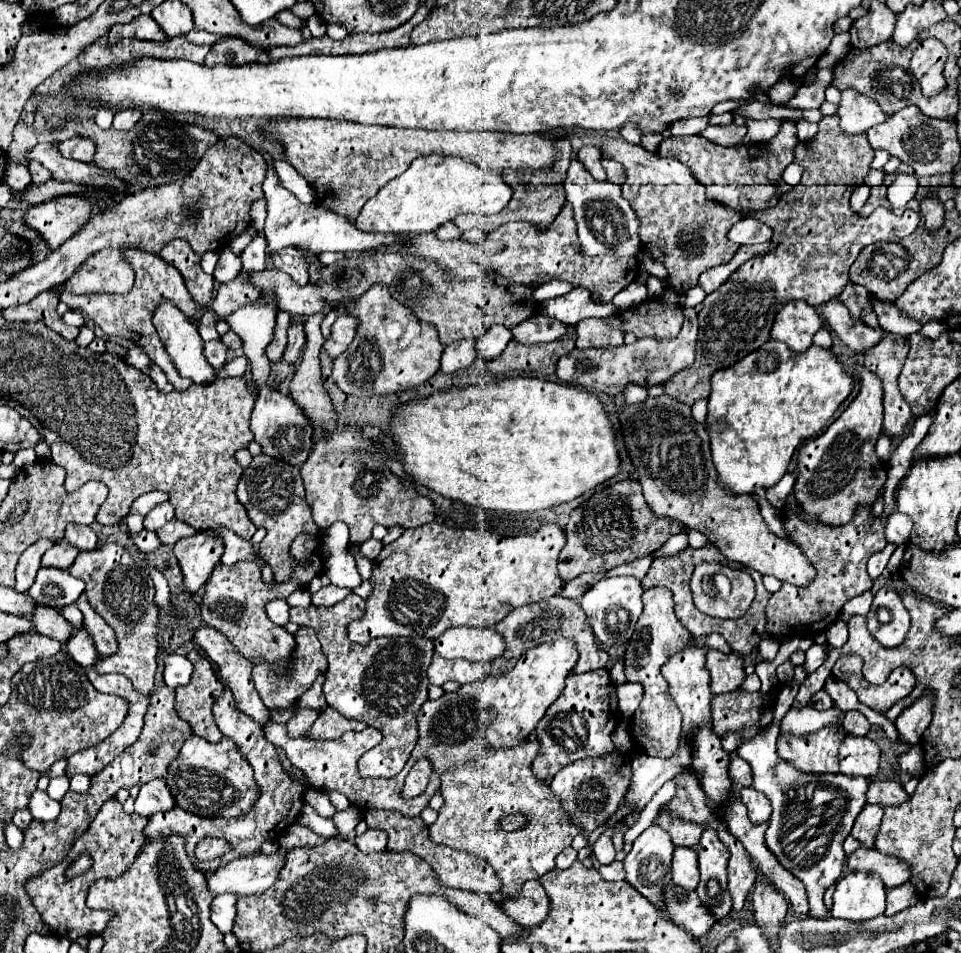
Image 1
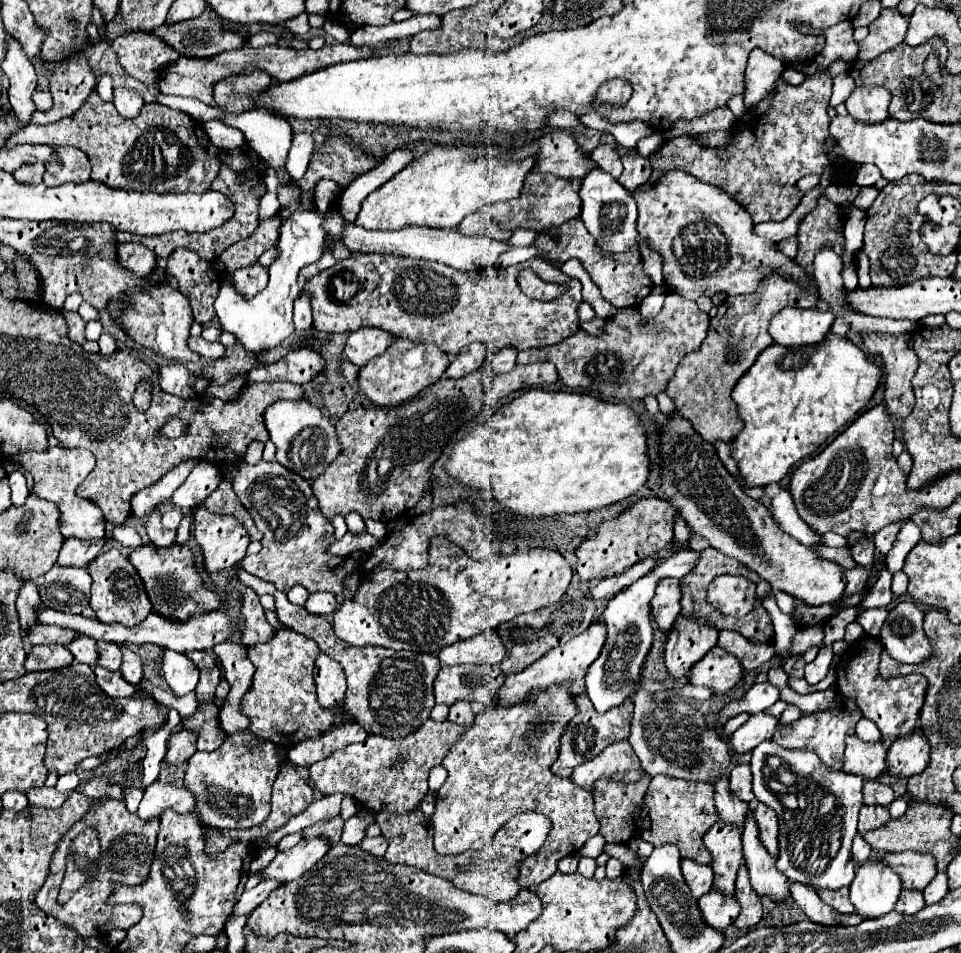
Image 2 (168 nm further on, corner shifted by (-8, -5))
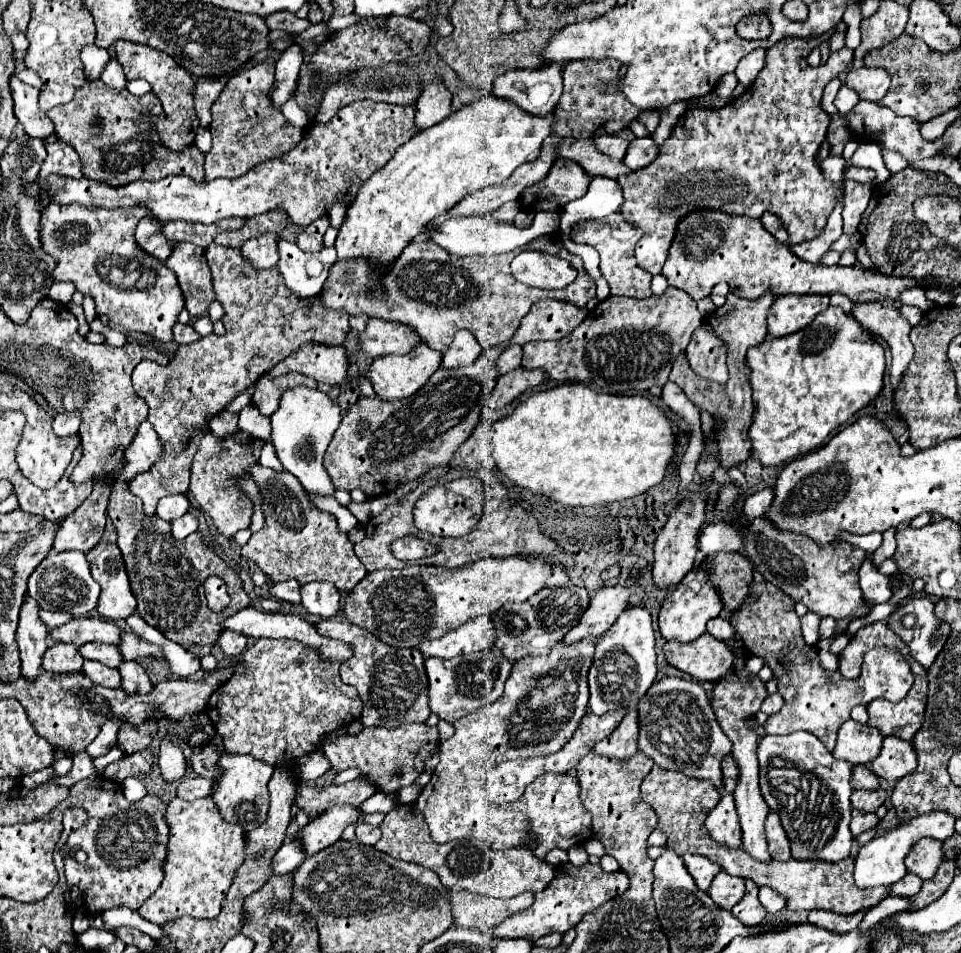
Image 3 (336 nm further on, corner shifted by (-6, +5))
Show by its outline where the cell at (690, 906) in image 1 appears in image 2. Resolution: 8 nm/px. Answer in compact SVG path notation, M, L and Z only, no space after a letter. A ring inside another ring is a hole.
M711 890L705 896L701 896L697 900L697 904L699 904L699 910L701 910L707 926L711 926L719 932L727 930L739 916L739 902L735 898L727 898L723 894L719 894L717 890Z

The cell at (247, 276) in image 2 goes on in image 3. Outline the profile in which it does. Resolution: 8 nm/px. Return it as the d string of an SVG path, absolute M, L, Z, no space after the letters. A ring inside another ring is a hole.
M275 232L255 236L241 246L241 252L251 260L255 268L273 268L277 264L277 240L279 234Z

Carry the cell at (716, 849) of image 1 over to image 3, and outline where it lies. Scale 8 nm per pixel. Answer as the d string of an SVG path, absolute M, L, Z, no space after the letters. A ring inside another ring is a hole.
M725 794L721 802L709 812L705 826L713 840L729 846L739 848L741 846L741 824L735 810L733 794Z

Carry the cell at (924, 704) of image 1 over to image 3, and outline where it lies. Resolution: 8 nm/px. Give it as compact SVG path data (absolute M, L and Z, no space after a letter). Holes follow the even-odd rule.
M893 736L883 740L877 760L871 762L871 772L883 780L899 780L917 768L917 754L911 742Z

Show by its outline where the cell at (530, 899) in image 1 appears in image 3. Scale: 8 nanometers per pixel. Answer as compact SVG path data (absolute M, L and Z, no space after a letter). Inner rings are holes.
M449 890L449 902L453 908L453 926L491 928L505 918L529 908L529 904L533 904L533 894L525 892L515 898L491 898L467 890Z

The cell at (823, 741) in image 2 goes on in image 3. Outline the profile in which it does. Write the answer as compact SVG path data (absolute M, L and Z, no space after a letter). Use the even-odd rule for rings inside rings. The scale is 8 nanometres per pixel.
M751 582L747 598L741 608L731 612L729 620L743 642L743 648L755 656L763 656L765 664L777 678L777 692L785 698L785 706L765 722L763 728L767 734L791 734L805 730L815 734L827 750L833 750L837 730L845 720L849 720L853 706L867 706L875 698L899 702L913 686L911 668L895 648L869 650L857 680L847 680L839 672L825 670L817 656L817 648L807 646L803 640L799 616L795 614L795 602L769 582Z

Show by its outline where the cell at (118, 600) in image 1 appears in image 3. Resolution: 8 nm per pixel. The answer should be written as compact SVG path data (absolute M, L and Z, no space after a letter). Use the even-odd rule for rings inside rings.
M99 542L93 550L87 552L93 578L101 584L101 596L97 612L103 618L127 616L135 612L135 596L129 588L129 578L125 572L125 562L119 548L111 542Z

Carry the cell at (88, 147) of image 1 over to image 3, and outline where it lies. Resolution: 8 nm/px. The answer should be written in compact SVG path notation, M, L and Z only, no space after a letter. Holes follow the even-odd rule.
M55 140L55 142L49 142L45 148L47 148L47 158L45 158L45 162L39 170L39 178L37 178L37 180L41 180L41 184L45 184L45 180L51 174L69 176L69 178L77 178L77 180L83 176L77 152L69 144Z

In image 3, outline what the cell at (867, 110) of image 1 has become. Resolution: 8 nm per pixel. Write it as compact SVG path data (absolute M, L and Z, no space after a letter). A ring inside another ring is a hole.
M859 68L859 70L849 70L845 84L853 88L861 100L869 102L879 102L887 90L889 90L889 74L883 68Z

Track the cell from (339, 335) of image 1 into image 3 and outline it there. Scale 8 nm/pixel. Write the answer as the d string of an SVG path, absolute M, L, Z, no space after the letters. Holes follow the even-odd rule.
M371 318L365 332L361 334L361 350L369 358L385 354L405 354L417 344L421 344L421 338L409 326L381 318Z

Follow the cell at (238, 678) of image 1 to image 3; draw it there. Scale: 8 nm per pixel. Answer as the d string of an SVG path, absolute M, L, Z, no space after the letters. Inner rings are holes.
M225 630L221 636L219 636L219 646L221 646L221 652L227 656L227 658L233 658L233 656L239 656L243 654L243 650L247 648L247 638L239 632L231 632L231 630Z

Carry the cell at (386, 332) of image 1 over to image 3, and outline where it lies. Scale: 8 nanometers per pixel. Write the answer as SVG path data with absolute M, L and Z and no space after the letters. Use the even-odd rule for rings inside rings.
M421 342L419 346L415 346L405 356L381 356L381 358L375 358L373 364L369 366L367 378L371 380L371 384L375 388L375 394L381 400L397 400L397 398L407 398L407 396L415 394L439 366L441 366L441 354L437 350L433 350L433 348L429 348L425 342Z

